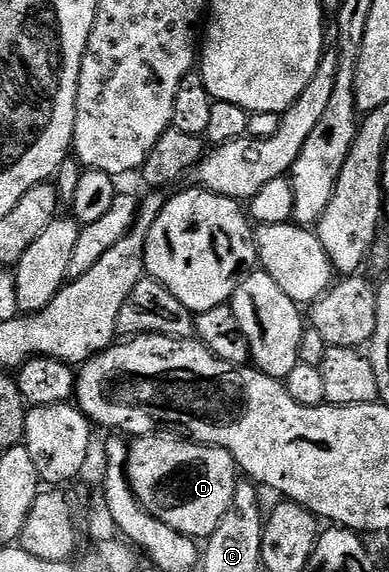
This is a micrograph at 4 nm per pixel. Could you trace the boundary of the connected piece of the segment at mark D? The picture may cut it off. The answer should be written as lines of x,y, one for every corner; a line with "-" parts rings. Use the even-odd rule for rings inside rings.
150,435
136,438
129,445
129,461
125,471
129,475
129,483
139,503
155,519
167,523
167,527
175,527
185,537
207,539
219,527
219,519
227,515
231,507
231,499
235,495
235,487
239,480
237,461
228,449
218,449
215,445
202,445
192,439
176,441
173,435

